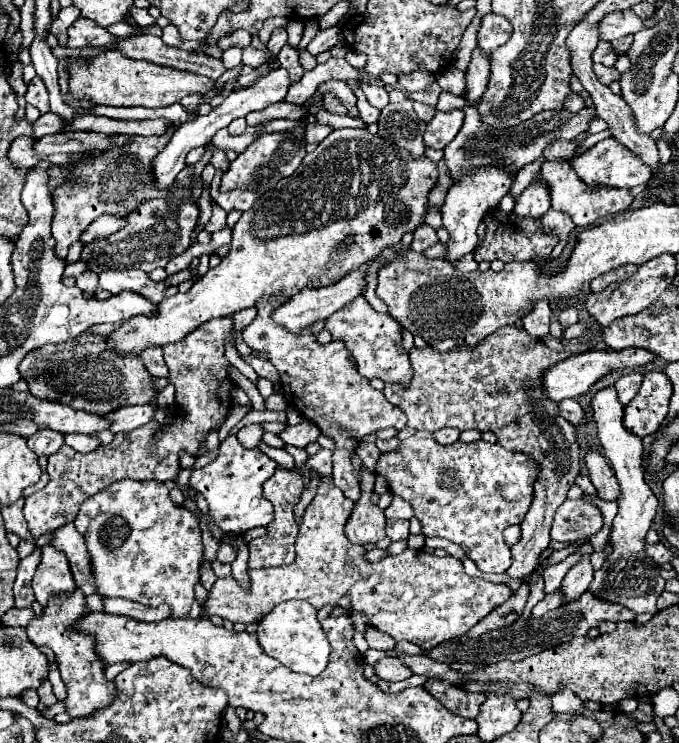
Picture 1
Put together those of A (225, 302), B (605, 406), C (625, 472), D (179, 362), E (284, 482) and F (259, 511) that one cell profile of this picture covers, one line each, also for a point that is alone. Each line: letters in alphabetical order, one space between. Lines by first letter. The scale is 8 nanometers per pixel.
A
B C
D
E
F

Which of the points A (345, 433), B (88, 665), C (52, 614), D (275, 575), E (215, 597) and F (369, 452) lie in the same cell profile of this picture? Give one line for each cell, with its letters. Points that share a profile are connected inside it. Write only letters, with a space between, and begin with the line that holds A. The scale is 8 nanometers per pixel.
A
B C
D E
F

